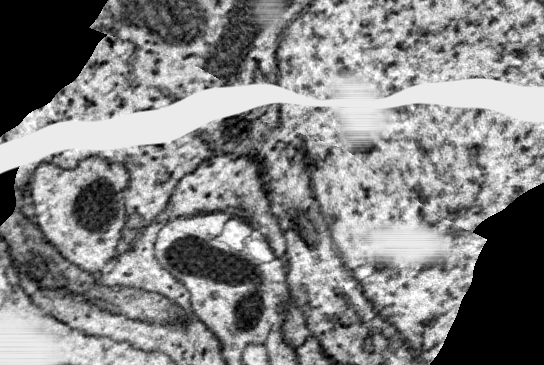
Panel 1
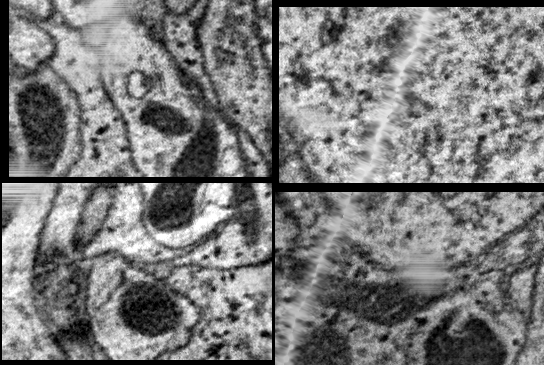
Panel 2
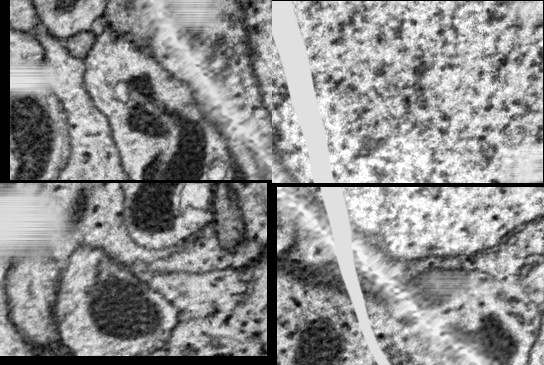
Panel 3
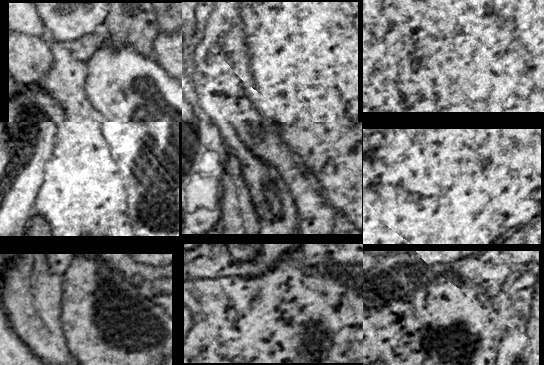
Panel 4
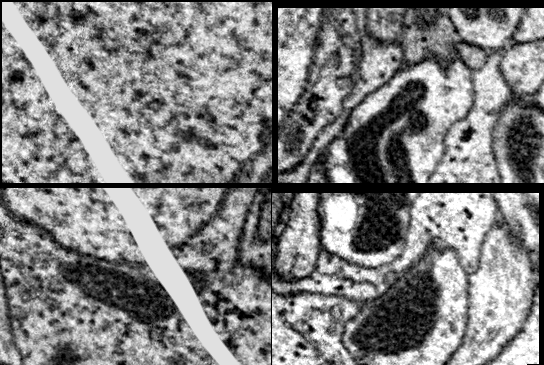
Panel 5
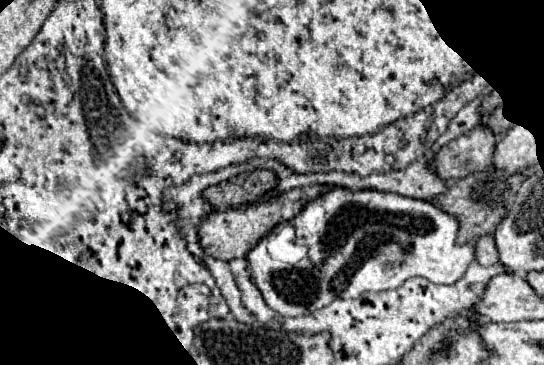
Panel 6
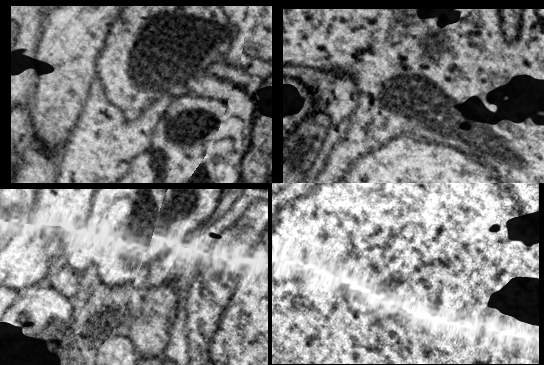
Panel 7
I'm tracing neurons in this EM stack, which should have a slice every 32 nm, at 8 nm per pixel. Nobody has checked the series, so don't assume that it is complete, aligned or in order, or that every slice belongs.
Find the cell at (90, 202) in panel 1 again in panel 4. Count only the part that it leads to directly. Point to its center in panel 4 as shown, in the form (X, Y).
(114, 333)

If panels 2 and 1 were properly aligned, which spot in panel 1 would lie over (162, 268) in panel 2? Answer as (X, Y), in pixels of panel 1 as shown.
(137, 223)

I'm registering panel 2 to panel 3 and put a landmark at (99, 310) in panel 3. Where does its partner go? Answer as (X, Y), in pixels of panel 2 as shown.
(126, 307)

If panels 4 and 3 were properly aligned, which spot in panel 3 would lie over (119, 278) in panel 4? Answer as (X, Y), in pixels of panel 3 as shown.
(120, 263)

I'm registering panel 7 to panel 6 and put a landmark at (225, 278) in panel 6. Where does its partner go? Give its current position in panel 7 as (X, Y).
(251, 70)

